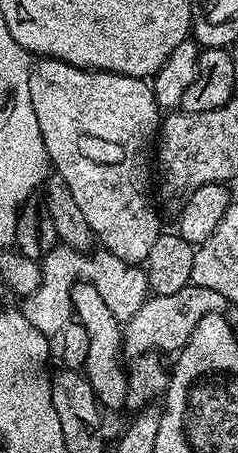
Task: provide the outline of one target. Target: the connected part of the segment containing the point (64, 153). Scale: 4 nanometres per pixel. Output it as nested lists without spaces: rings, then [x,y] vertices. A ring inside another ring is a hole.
[[[43,57],[32,66],[29,95],[45,141],[48,162],[69,186],[100,246],[126,263],[144,264],[157,237],[163,233],[153,198],[153,146],[161,126],[161,108],[152,86],[144,79],[93,71]]]

